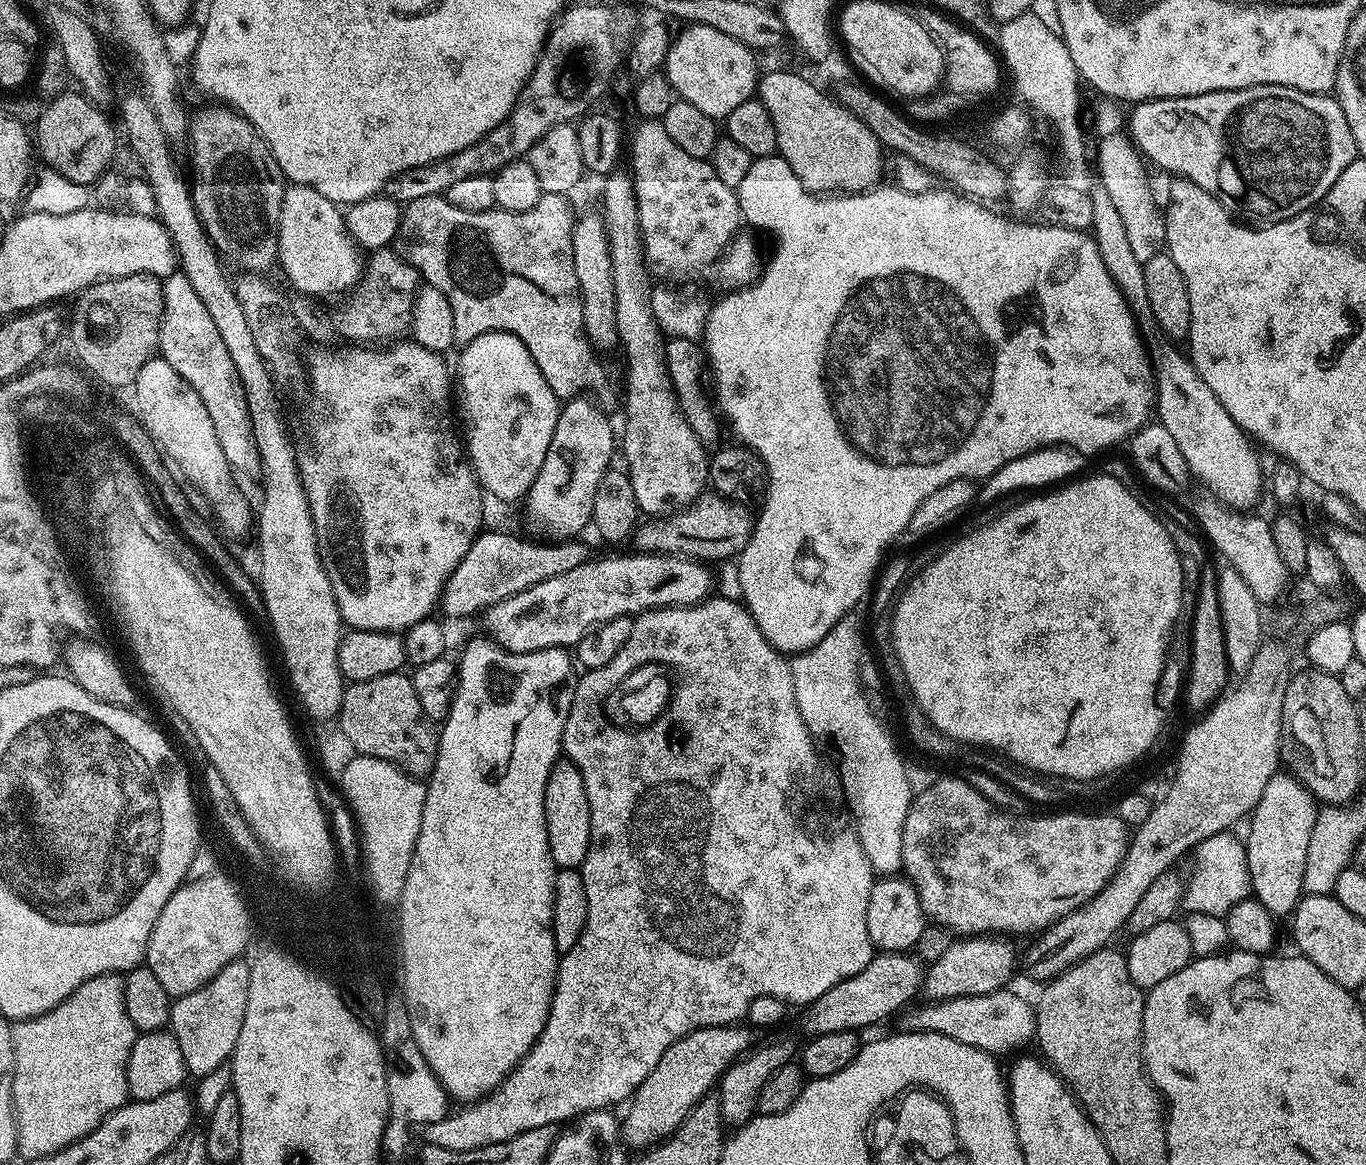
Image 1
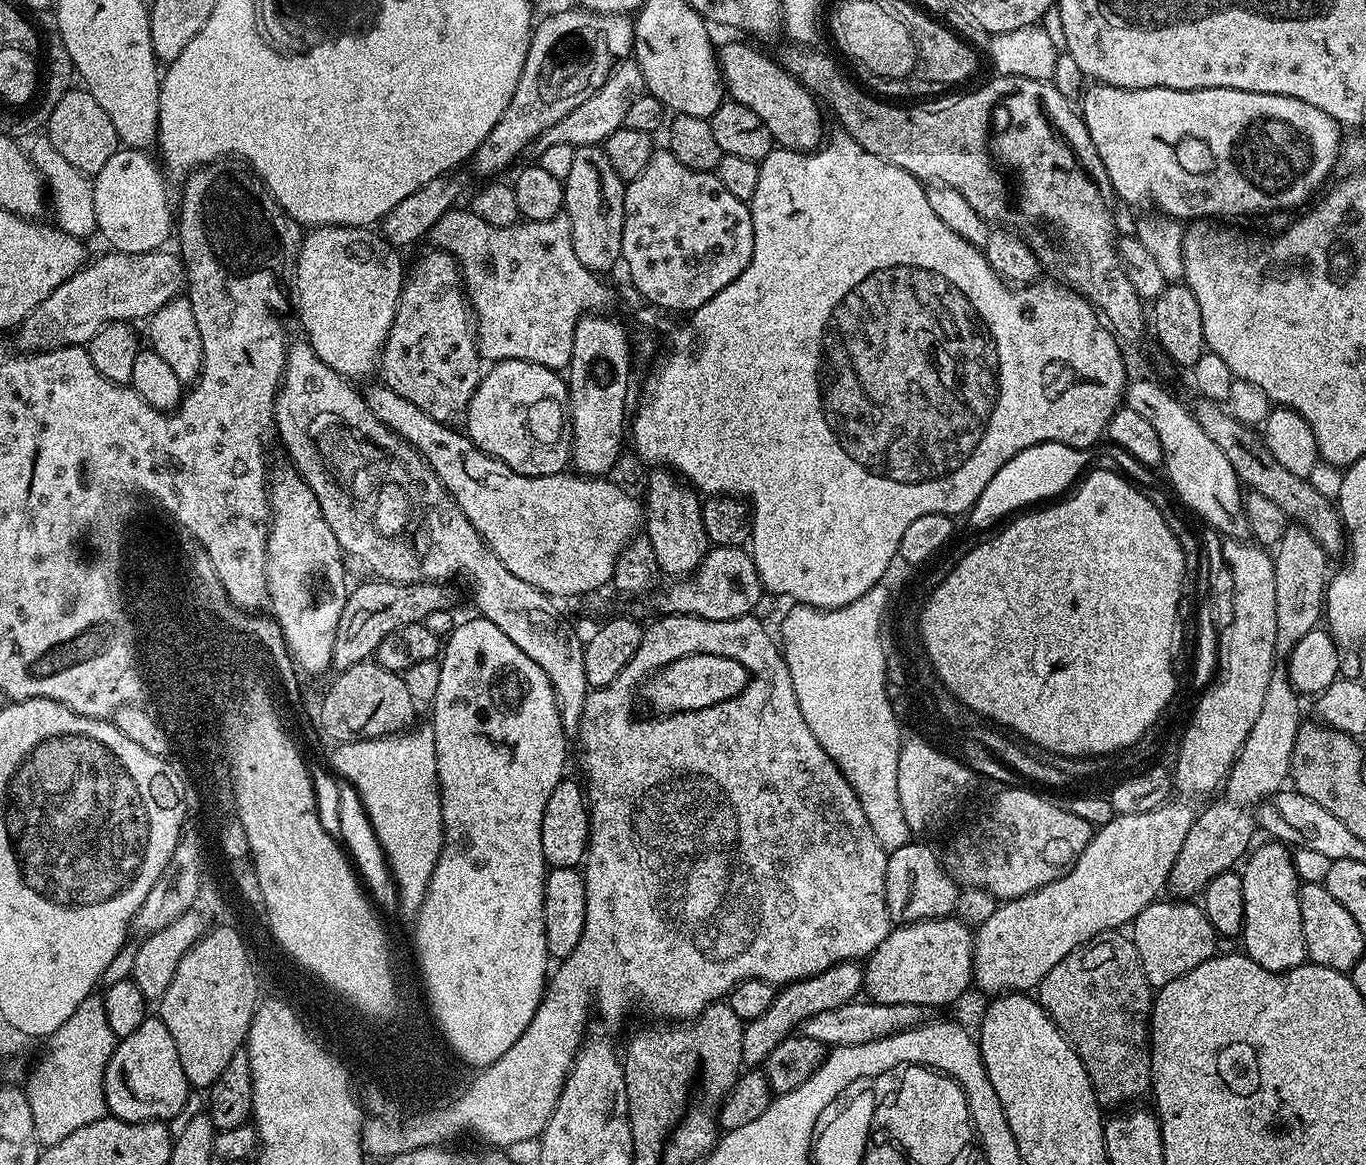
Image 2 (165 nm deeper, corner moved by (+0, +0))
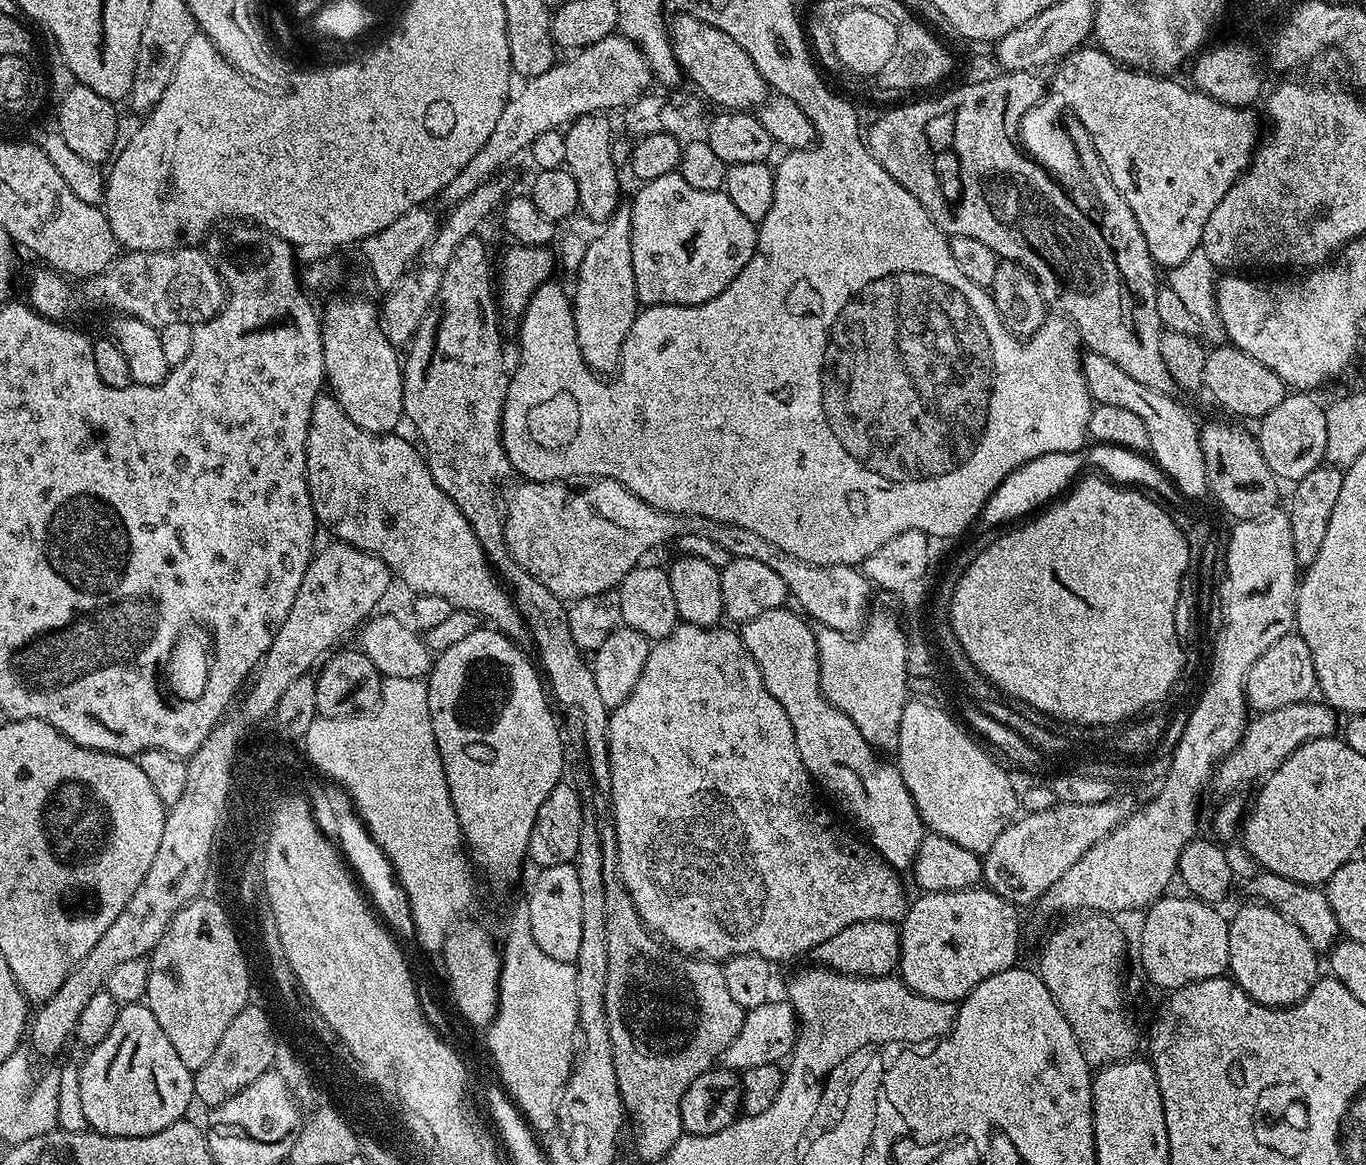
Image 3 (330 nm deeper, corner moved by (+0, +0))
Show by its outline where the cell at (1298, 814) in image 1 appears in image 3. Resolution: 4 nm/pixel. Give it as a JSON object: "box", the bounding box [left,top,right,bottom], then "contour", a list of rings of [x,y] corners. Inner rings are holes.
{"box":[1228,902,1321,1008],"contour":[[[1252,902],[1256,904],[1244,904],[1236,912],[1236,917],[1231,917],[1228,925],[1228,933],[1230,934],[1230,958],[1228,959],[1228,972],[1231,979],[1236,981],[1236,985],[1247,992],[1250,998],[1254,998],[1259,1004],[1265,1004],[1267,1008],[1287,1008],[1290,1004],[1296,1004],[1299,1000],[1304,999],[1308,995],[1309,990],[1315,986],[1318,977],[1321,975],[1320,964],[1318,961],[1318,953],[1310,946],[1310,942],[1306,938],[1306,934],[1302,934],[1302,930],[1298,930],[1298,926],[1294,926],[1294,922],[1290,922],[1282,913],[1270,907],[1263,902]]]}

